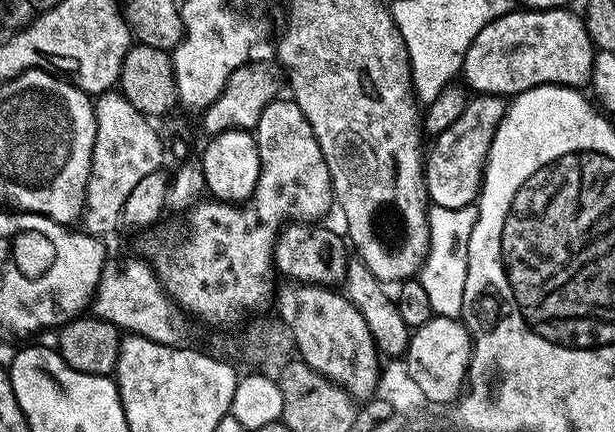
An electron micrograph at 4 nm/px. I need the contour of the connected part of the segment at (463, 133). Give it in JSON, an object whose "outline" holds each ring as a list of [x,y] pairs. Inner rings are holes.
{"outline":[[[496,94],[471,97],[464,112],[460,112],[460,120],[433,139],[434,147],[431,150],[429,147],[424,158],[426,196],[433,205],[464,208],[477,199],[482,189],[482,176],[486,158],[490,155],[490,145],[496,136],[496,128],[506,115],[506,107],[507,103]]]}

